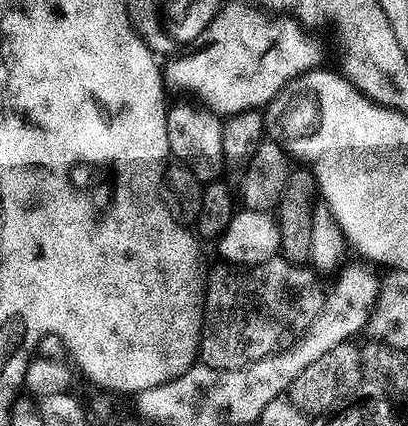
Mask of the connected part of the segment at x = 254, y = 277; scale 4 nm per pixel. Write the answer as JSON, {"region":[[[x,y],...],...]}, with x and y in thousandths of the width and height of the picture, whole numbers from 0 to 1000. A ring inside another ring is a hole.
{"region":[[[689,603],[600,631],[522,629],[495,718],[493,850],[525,869],[586,869],[718,815],[799,714],[801,676],[777,653],[787,655],[757,624]]]}

